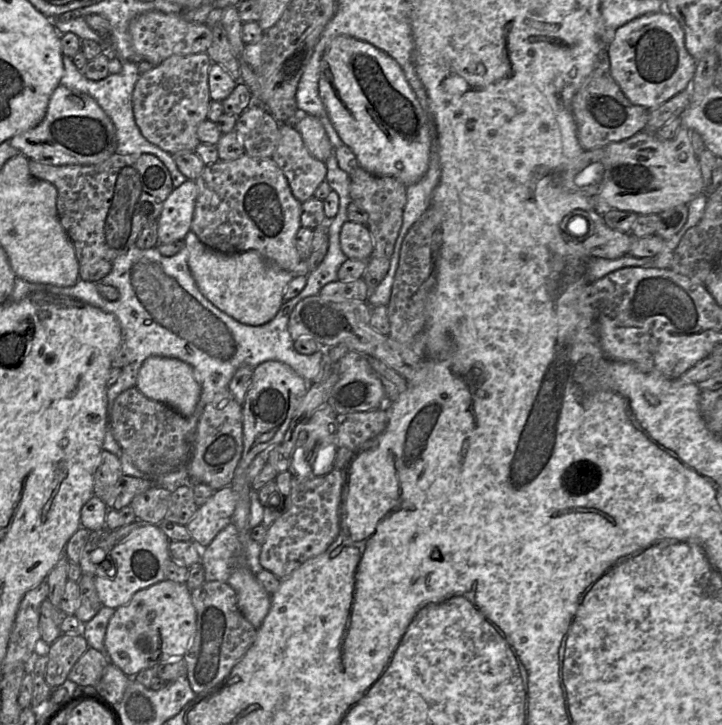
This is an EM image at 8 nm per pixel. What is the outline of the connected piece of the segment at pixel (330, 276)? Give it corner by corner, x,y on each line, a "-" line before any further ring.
334,154
331,155
325,161
325,164
327,167
325,181
327,181
331,189
339,195
339,209
336,216
333,219
325,219
329,222
329,245
327,253
318,265
318,267
308,274
307,282
303,290
294,298
284,301
274,318
272,318
269,322
265,324
258,326
242,324
227,315
226,313
219,310
217,307
215,307
200,292
195,283
195,280
188,266
188,251
185,246
175,255
166,257
158,251
157,247
141,249
133,245
125,254
122,254
115,258
111,262
111,271
99,281
103,284
114,286
119,291
119,297
115,301
110,301
102,297
98,292
97,283
85,281
82,279
79,279
76,284
72,286
63,287
54,285
39,285
28,282
22,278
15,278
13,291
8,301
18,302
25,298
32,291
44,290
52,294
67,296
70,298
81,300
90,305
98,307
105,312
115,315
118,319
122,330
122,343
124,343
129,349
129,362
126,366
121,368
122,371
117,381
112,386
109,386
107,389
107,428
105,432
103,448
113,453
120,459
124,475
133,476
145,480
152,480
157,486
167,489
170,492
182,485
195,484
195,482
191,482
191,479
189,478
186,464
181,465
175,470
163,475
149,475
140,471
137,467
133,465
129,457
124,453
124,451
113,436
111,427
111,413
113,402
121,392
128,388
136,386
138,371
143,361
149,356
176,358
188,363
193,369
195,379
201,386
201,393
195,410
190,416
188,416
189,418
187,418
188,423
190,424
191,445
193,444
193,438
195,436
198,420
203,412
205,405
213,399
216,393
225,388
228,388
228,384
231,378
240,366
248,365
254,368
264,361
275,360
289,365
297,374
307,380
308,383
311,383
314,378
318,375
320,371
320,363
323,357
323,351
319,349
315,353
309,355
298,353
294,349
294,340
292,339
288,331
288,321
291,312
293,311
294,307
297,305
298,302
300,302
305,297
317,295
323,286
337,280
338,270
340,266
347,260
346,255
342,252
340,247
340,232
342,226
347,221
347,207
352,202
349,191
350,175
338,166
338,162

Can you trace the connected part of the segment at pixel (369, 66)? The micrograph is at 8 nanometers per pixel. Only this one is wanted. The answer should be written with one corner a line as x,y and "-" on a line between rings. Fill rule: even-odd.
348,35
336,36
322,56
319,96
331,124
344,145
353,151
360,167
374,175
394,177
407,187
424,177
436,128
396,60
366,41

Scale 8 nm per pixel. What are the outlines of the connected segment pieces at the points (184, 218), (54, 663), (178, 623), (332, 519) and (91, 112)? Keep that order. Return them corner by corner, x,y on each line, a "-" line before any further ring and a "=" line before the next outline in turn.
186,180
165,200
157,219
158,243
183,240
191,230
198,188
193,180
=
61,634
46,648
46,682
49,687
56,688
66,681
72,667
88,647
82,634
=
164,580
139,590
127,604
116,608
104,639
109,662
129,678
134,678
143,669
183,658
196,631
191,592
185,583
=
332,469
329,473
312,478
292,477
291,493
286,498
285,511
268,527
260,551
263,569
278,578
286,578
308,560
325,552
340,531
344,473
=
59,85
51,95
44,119
9,143
29,160
48,165
93,165
115,154
117,138
111,119
91,96

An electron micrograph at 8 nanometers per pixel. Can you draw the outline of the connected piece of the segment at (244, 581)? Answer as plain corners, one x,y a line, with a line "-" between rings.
243,565
233,568
227,583
235,590
244,617
259,629
270,611
272,595
265,590
256,575

